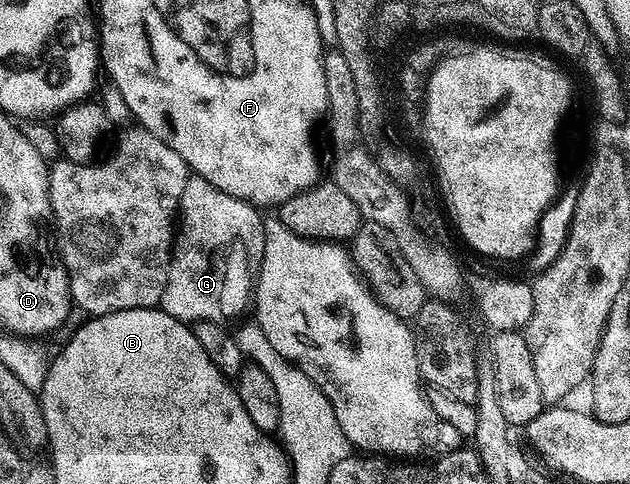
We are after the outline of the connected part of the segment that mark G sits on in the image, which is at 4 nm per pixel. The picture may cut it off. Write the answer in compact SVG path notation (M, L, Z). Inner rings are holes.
M191 175L183 191L179 224L170 256L168 283L164 288L160 308L167 315L178 317L186 323L229 323L232 317L240 318L246 312L241 307L241 291L256 290L256 269L265 246L264 218L264 214L248 201L235 199L234 196L219 191L214 184L208 183L207 179Z

